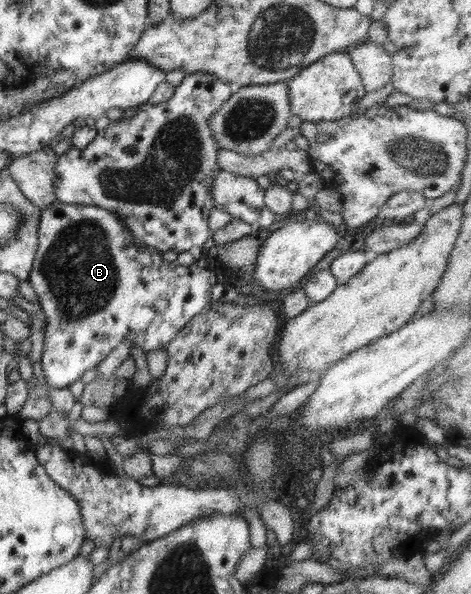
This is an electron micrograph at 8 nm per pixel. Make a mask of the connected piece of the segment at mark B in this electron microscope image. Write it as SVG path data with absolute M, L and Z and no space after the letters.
M59 200L42 210L38 226L38 249L33 268L31 269L28 281L34 288L39 298L42 314L44 315L45 342L41 356L41 366L45 380L53 388L68 388L73 382L81 379L87 369L96 368L98 364L121 342L129 342L131 347L141 348L147 354L150 350L166 351L167 345L175 339L175 335L186 327L186 324L197 316L211 301L211 289L217 284L215 272L207 269L202 264L193 263L189 266L178 266L173 262L163 259L160 250L142 245L132 239L130 230L119 218L118 214L109 212L105 208L95 206L83 206L79 204L63 204Z

